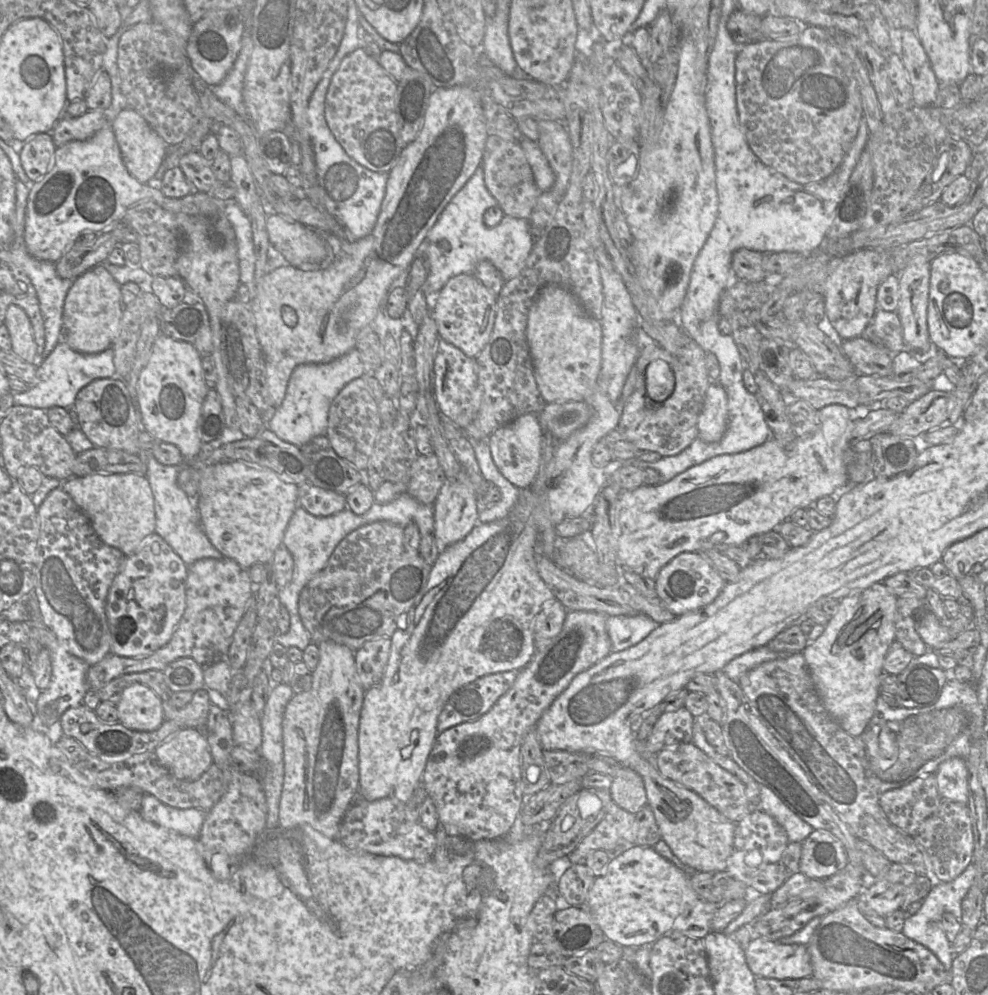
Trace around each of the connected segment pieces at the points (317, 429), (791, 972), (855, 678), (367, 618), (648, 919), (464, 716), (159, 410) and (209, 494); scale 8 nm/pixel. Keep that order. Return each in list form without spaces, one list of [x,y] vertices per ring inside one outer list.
[[[357,349],[327,363],[300,364],[295,367],[288,381],[285,397],[279,407],[264,415],[266,428],[281,440],[301,447],[312,438],[326,435],[328,412],[332,401],[350,381],[362,377],[366,367]]]
[[[753,935],[745,959],[755,977],[800,979],[813,974],[807,945],[782,944]]]
[[[883,583],[853,592],[840,600],[838,610],[831,616],[824,632],[802,651],[812,681],[828,714],[853,737],[860,736],[874,715],[880,695],[879,682],[883,662],[895,639],[897,597]]]
[[[377,521],[352,531],[337,545],[326,567],[299,595],[299,615],[312,643],[333,641],[355,652],[368,641],[392,637],[399,622],[422,595],[432,567],[425,562],[418,550],[408,552],[403,538],[403,528],[400,526],[387,521]]]
[[[632,845],[610,859],[604,873],[595,878],[586,909],[605,938],[622,947],[653,944],[670,933],[699,900],[689,876],[662,857],[653,847]]]
[[[517,670],[489,674],[455,691],[438,717],[438,734],[458,724],[476,721],[487,713],[511,688],[517,675]]]
[[[160,333],[153,343],[151,356],[140,373],[137,402],[143,428],[161,442],[177,446],[187,465],[194,462],[202,446],[197,425],[208,390],[203,380],[201,356],[197,349],[186,341]]]
[[[241,460],[191,468],[199,470],[197,509],[203,531],[212,545],[224,557],[234,560],[245,569],[256,563],[269,564],[275,551],[282,546],[285,530],[298,506],[298,485],[268,468],[257,467]]]

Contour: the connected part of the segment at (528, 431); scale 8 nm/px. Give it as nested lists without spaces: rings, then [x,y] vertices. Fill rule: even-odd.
[[[523,414],[492,432],[487,443],[499,472],[518,489],[529,488],[537,477],[542,447],[542,425],[538,414]]]

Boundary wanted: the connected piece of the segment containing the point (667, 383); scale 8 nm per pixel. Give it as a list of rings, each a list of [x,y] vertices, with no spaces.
[[[655,360],[645,369],[645,386],[648,396],[655,402],[663,402],[675,388],[675,376],[665,360]]]

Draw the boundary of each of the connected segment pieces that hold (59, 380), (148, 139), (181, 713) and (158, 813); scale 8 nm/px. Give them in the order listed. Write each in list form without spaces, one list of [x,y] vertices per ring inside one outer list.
[[[61,340],[51,353],[47,354],[36,368],[36,383],[23,392],[12,392],[14,405],[31,406],[47,410],[51,407],[73,408],[77,393],[90,382],[99,378],[110,378],[116,373],[114,352],[109,347],[96,354],[74,351]]]
[[[130,107],[114,116],[111,126],[129,173],[140,183],[153,184],[153,178],[168,153],[167,143],[137,111]]]
[[[207,688],[193,693],[192,700],[183,708],[174,707],[169,700],[162,700],[164,721],[174,721],[186,728],[204,730],[211,706]]]
[[[143,794],[139,814],[148,822],[196,839],[206,817],[198,808],[180,809],[162,803],[151,794]]]

